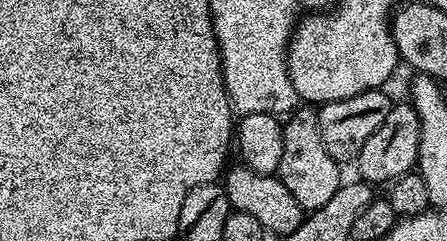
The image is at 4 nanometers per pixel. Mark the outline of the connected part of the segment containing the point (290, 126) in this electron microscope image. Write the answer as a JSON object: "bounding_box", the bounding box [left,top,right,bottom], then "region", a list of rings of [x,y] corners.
{"bounding_box":[278,105,342,213],"region":[[[300,105],[283,120],[284,132],[282,133],[282,161],[278,178],[290,193],[294,193],[298,205],[302,205],[305,212],[311,213],[318,210],[342,185],[340,179],[341,164],[326,153],[326,145],[322,145],[322,129],[318,129],[318,117],[311,106]]]}

